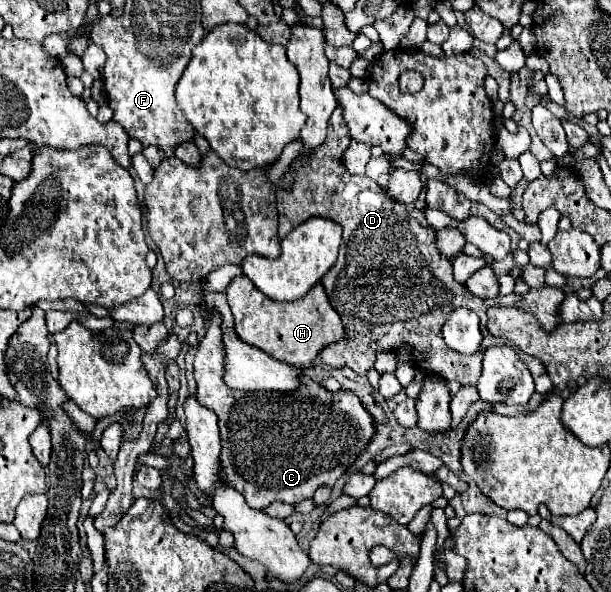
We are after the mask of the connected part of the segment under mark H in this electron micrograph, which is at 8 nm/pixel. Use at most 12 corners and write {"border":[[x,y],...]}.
{"border":[[247,275],[225,295],[237,335],[301,369],[345,335],[317,283],[281,303]]}

